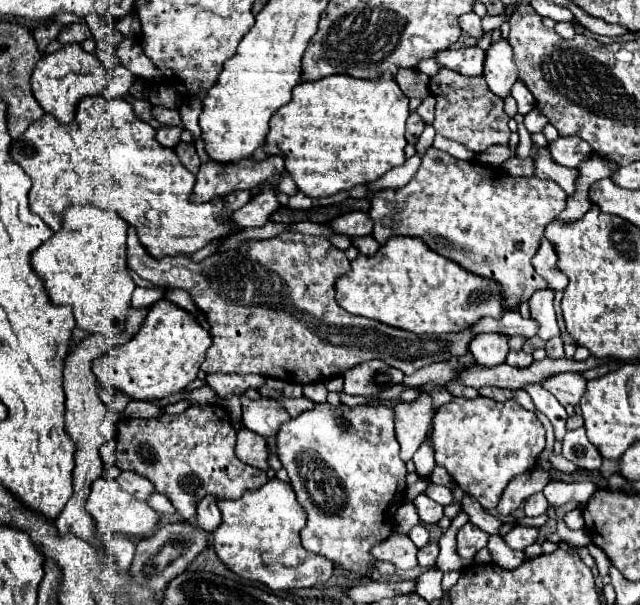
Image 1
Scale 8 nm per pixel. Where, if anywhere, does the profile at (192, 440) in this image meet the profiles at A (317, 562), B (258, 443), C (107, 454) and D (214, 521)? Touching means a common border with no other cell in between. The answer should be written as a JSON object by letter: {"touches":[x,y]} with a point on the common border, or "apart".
{"A":{"touches":[243,492]},"B":{"touches":[244,461]},"C":{"touches":[116,454]},"D":{"touches":[200,501]}}

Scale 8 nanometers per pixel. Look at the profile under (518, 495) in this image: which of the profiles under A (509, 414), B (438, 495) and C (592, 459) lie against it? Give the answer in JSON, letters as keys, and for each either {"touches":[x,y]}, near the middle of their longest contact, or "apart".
{"A":{"touches":[509,482]},"B":"apart","C":"apart"}

